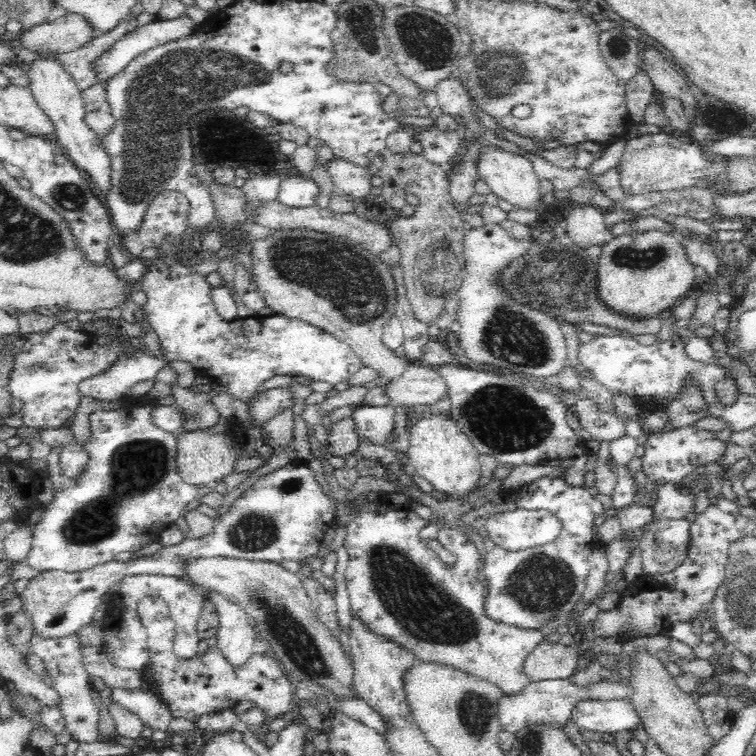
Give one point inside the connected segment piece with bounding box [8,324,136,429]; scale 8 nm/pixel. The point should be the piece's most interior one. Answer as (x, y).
(44, 383)

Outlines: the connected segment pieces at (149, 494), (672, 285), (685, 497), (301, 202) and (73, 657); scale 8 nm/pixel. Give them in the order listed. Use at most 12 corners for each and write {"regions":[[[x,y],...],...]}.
{"regions":[[[157,401],[89,415],[25,563],[78,572],[157,541],[198,494]],[[671,228],[603,246],[601,300],[656,316],[692,290],[696,267]],[[672,483],[654,487],[653,517],[694,512],[696,494]],[[311,175],[282,179],[276,198],[286,206],[316,206],[320,186]],[[78,631],[32,635],[72,742],[98,741],[99,704]]]}

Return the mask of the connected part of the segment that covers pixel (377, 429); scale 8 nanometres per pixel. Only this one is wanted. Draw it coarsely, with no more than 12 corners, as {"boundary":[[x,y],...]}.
{"boundary":[[355,406],[358,434],[391,446],[394,406]]}

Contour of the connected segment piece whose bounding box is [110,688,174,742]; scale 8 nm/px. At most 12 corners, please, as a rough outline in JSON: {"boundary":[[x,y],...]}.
{"boundary":[[116,690],[110,698],[162,742],[174,717],[154,692]]}

